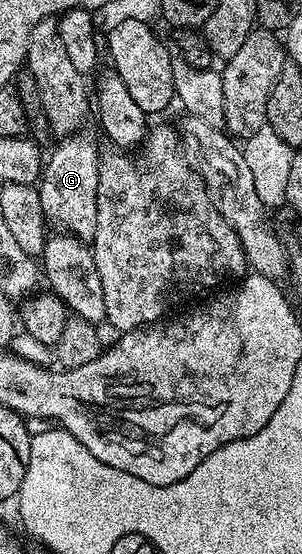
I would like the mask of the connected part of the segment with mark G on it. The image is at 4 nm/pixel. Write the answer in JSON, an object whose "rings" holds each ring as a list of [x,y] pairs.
{"rings":[[[78,131],[68,137],[58,140],[53,154],[46,156],[43,168],[36,186],[39,195],[39,203],[43,207],[43,215],[54,230],[62,234],[77,237],[86,243],[92,242],[95,235],[95,215],[97,214],[97,192],[99,191],[99,167],[101,166],[102,154],[97,153],[97,145],[89,137],[84,137],[84,132]]]}

